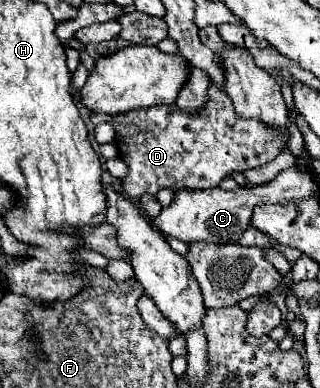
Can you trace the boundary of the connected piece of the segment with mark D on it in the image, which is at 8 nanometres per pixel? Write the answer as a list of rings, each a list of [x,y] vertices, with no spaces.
[[[209,81],[209,99],[199,111],[183,111],[173,105],[153,105],[147,109],[133,109],[111,117],[115,127],[115,145],[119,159],[129,167],[129,173],[121,179],[123,193],[129,199],[141,195],[157,195],[159,189],[213,189],[221,179],[233,171],[247,171],[261,167],[275,159],[287,145],[287,137],[279,137],[269,125],[261,125],[257,119],[239,119],[233,103],[223,89],[217,89]]]

